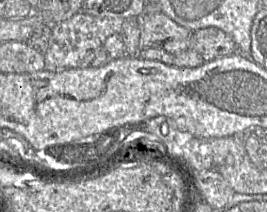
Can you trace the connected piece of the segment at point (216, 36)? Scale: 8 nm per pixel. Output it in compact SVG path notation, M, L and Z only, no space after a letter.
M215 27L192 32L189 49L200 54L205 62L237 53L236 44L232 38Z

